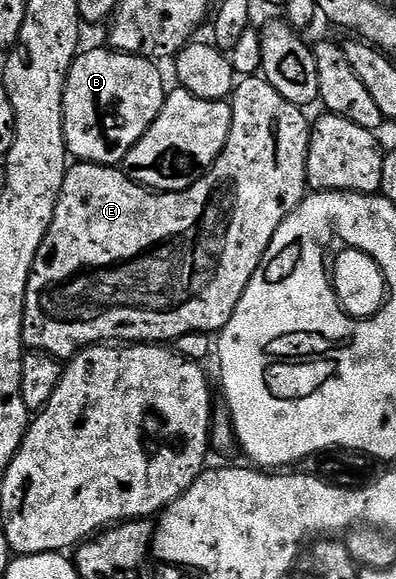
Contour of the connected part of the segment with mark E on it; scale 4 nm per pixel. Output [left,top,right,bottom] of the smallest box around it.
[24,76,312,359]

